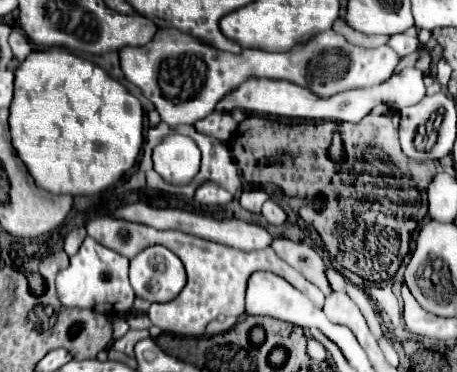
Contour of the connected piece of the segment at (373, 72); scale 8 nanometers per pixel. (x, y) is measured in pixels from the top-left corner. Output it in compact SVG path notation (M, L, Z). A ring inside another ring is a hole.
M160 28L146 46L126 46L120 50L120 64L126 80L142 90L142 94L160 112L162 122L172 128L180 124L196 124L208 116L216 104L232 90L232 86L238 88L252 74L290 80L312 90L320 98L330 98L332 94L344 90L368 88L386 82L394 74L398 62L400 56L388 44L380 48L362 48L350 44L342 34L334 30L326 30L306 44L298 44L290 52L282 54L244 50L240 56L236 56L200 44L196 38L174 28Z

